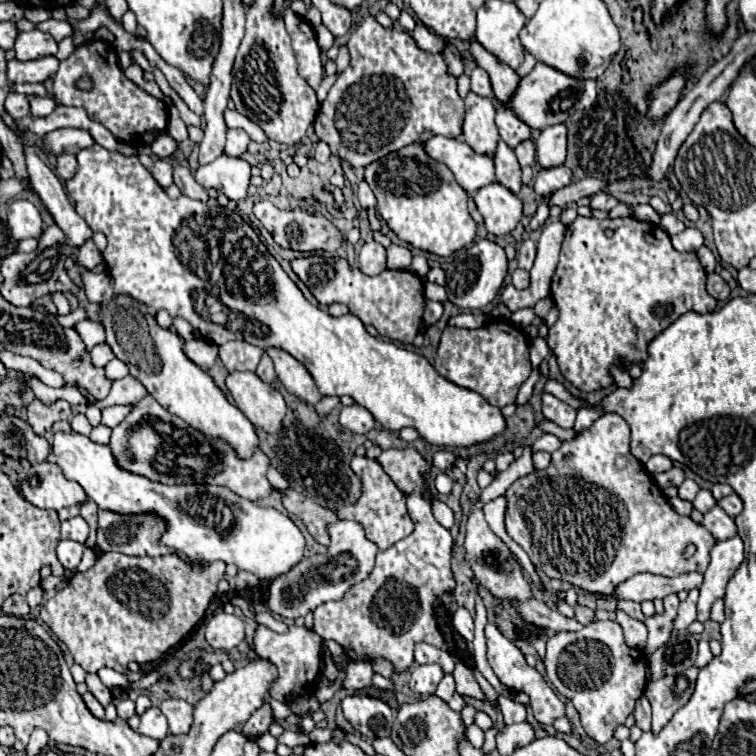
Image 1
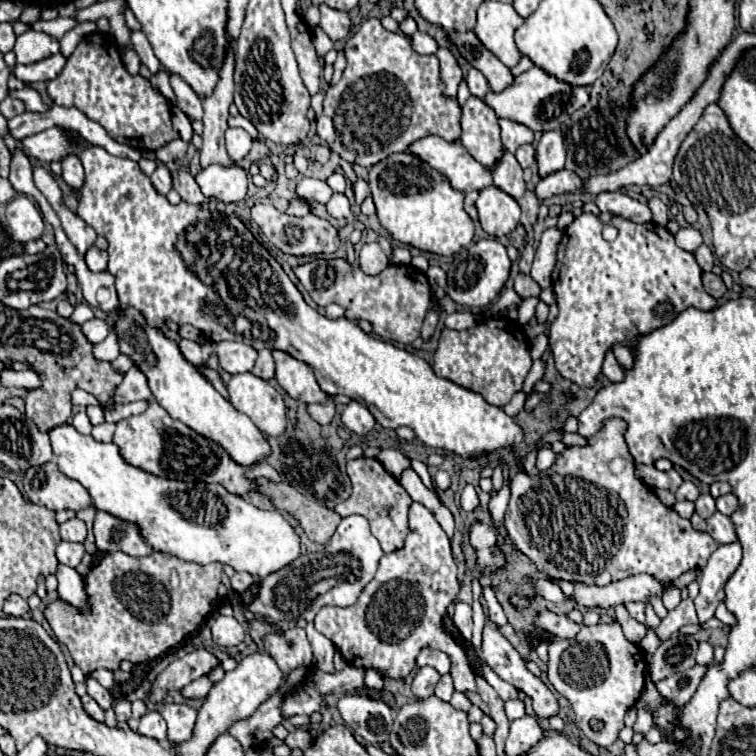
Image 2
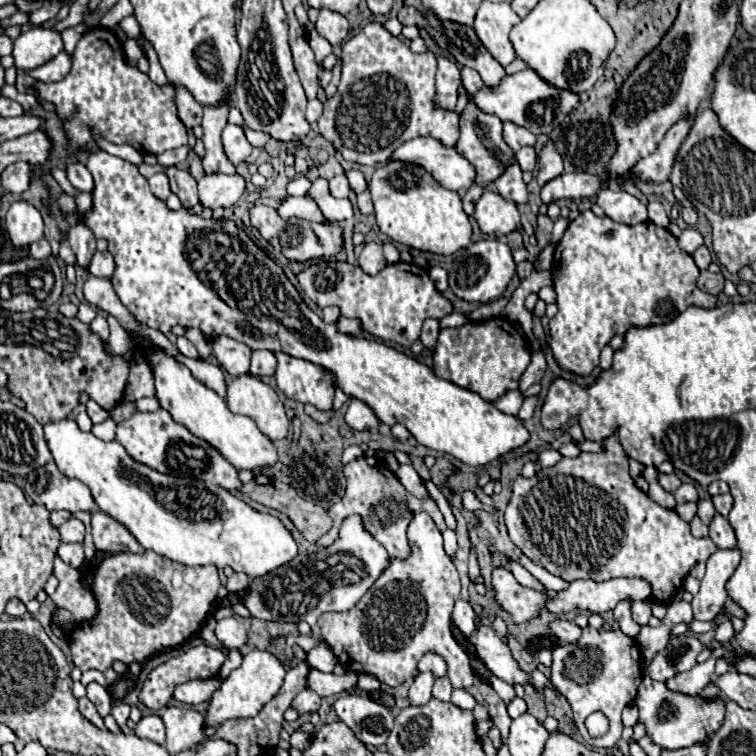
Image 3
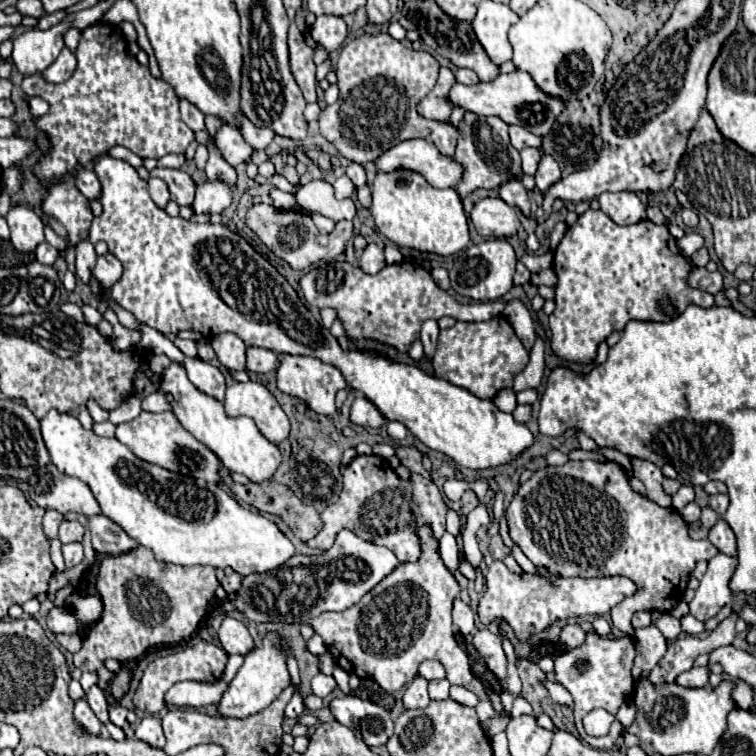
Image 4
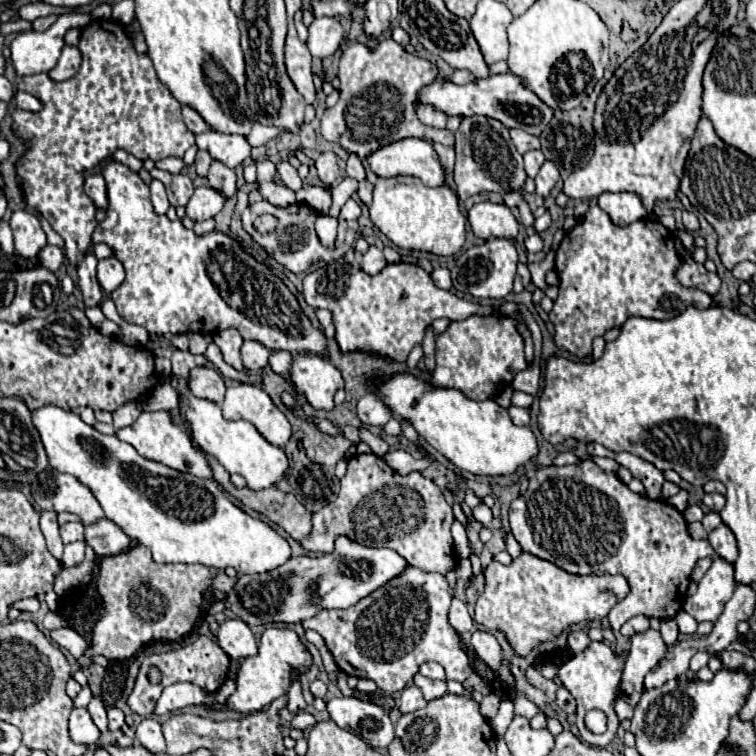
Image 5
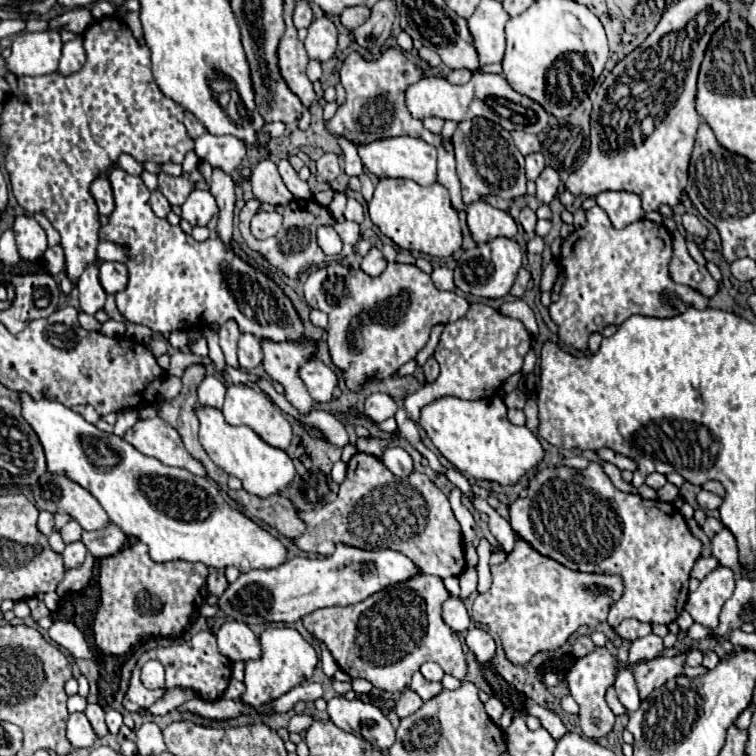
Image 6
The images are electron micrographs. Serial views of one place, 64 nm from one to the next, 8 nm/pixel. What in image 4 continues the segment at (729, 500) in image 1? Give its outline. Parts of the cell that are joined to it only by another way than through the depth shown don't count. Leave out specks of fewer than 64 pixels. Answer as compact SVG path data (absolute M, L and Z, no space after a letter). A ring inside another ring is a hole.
M716 494L716 496L710 496L710 502L708 502L720 516L724 516L724 512L728 510L728 494Z

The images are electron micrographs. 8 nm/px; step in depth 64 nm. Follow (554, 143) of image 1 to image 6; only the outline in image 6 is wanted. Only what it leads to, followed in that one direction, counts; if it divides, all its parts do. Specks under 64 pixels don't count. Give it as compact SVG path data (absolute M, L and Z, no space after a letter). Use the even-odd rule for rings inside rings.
M546 166L544 172L538 176L536 180L536 198L542 200L544 204L552 202L552 198L556 196L558 192L558 186L560 186L560 178L558 178L558 172L552 168L552 166Z

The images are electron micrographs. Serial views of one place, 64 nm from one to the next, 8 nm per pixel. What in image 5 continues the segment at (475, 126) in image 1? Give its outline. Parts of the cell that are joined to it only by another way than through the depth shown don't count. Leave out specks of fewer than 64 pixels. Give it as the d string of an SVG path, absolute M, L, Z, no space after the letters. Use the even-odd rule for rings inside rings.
M464 118L458 134L456 134L456 166L454 166L454 182L456 194L464 202L468 196L478 192L508 192L520 190L526 180L522 154L512 148L512 140L508 136L508 128L504 128L498 120L492 118Z

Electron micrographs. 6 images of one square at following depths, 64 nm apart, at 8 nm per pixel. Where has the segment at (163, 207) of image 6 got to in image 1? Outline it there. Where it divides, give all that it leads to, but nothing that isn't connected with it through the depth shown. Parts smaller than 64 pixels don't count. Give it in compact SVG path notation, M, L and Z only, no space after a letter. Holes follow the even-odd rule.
M156 158L150 172L162 188L168 188L172 184L172 162L168 158Z

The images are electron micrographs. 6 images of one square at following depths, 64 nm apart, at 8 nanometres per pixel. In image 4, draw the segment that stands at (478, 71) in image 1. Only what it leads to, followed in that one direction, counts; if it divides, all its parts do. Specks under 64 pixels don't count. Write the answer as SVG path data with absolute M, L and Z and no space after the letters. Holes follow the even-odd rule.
M460 68L460 70L456 72L456 80L462 82L462 84L466 84L466 86L472 86L472 84L478 84L478 82L480 82L478 76L476 76L476 72L472 72L472 70L468 70L468 68Z

